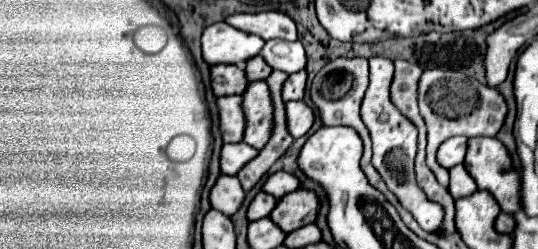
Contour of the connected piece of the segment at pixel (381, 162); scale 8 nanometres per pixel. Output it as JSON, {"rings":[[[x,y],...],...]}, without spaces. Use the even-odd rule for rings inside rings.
{"rings":[[[375,56],[369,60],[369,68],[371,68],[371,82],[369,82],[367,94],[361,104],[361,118],[363,118],[363,122],[371,134],[371,140],[373,140],[373,166],[385,180],[387,188],[397,196],[399,204],[407,212],[413,214],[417,224],[425,232],[437,232],[437,228],[441,228],[441,224],[443,224],[445,210],[441,208],[441,204],[429,200],[425,196],[425,192],[421,192],[421,186],[415,180],[413,160],[415,160],[415,152],[417,152],[417,128],[391,102],[389,88],[391,88],[393,72],[395,72],[393,60]]]}

